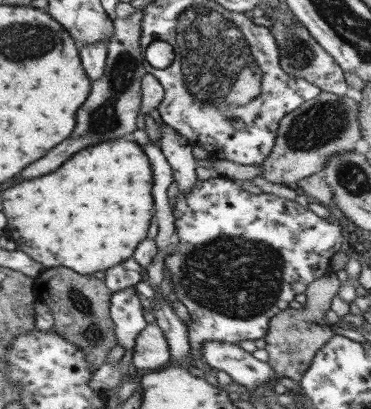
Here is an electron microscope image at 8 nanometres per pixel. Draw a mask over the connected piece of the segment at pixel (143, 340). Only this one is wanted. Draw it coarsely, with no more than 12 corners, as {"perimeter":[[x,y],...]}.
{"perimeter":[[146,323],[136,337],[131,362],[154,371],[168,364],[163,331]]}

